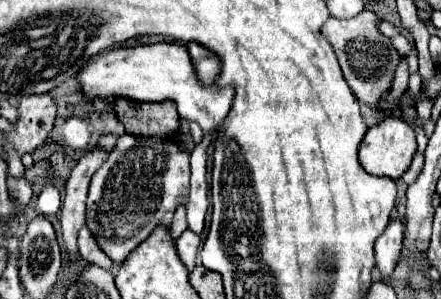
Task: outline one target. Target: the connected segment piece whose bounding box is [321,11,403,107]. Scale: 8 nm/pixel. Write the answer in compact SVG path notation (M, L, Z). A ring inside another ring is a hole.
M363 11L351 19L327 19L321 27L321 33L331 43L341 65L343 77L359 103L375 107L389 91L395 69L403 61L403 55L391 45L391 39L379 31L379 17L373 11Z

